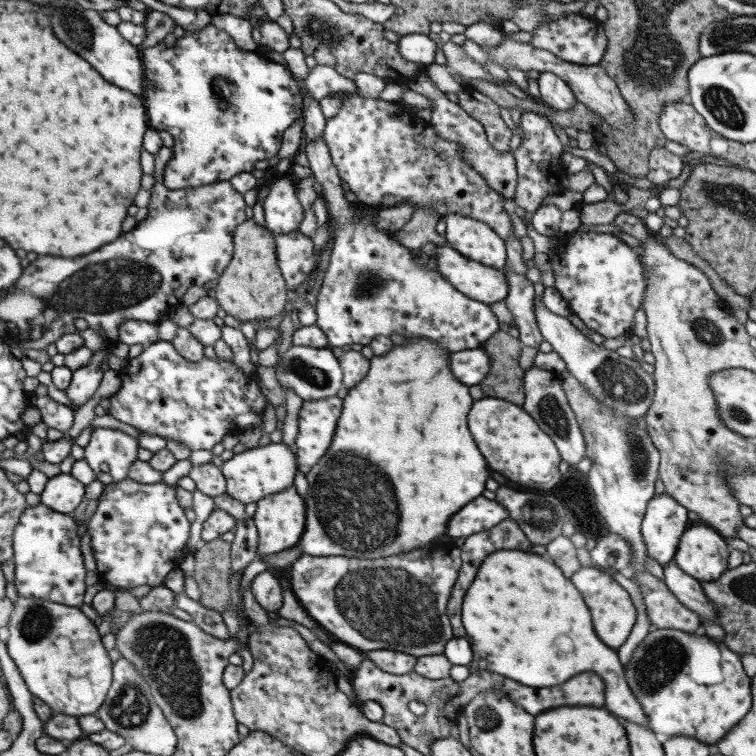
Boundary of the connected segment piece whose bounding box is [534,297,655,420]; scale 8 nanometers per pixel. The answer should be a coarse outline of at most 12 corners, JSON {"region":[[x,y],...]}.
{"region":[[535,298],[543,340],[606,406],[644,419],[655,380]]}

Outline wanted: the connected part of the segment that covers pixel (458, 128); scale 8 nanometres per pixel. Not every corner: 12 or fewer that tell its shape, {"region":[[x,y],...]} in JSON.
{"region":[[426,72],[405,84],[429,99],[432,129],[462,145],[492,190],[513,198],[511,152],[490,146],[478,120],[461,111]]}

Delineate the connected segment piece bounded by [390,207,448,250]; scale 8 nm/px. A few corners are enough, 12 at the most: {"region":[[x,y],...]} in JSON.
{"region":[[434,208],[415,210],[393,240],[409,249],[447,238],[436,231],[442,216]]}

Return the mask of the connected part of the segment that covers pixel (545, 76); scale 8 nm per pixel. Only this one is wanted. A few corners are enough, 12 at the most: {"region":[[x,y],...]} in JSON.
{"region":[[540,72],[540,101],[558,111],[577,99],[552,72]]}

